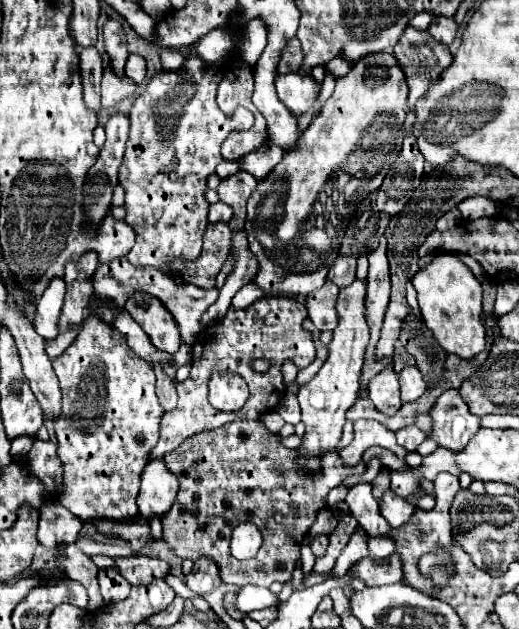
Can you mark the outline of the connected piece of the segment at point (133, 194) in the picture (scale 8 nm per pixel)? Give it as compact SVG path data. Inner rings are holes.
M191 55L191 59L187 59L177 71L159 71L153 75L147 89L135 99L129 111L131 135L119 167L119 183L125 189L125 221L137 233L135 245L127 255L133 265L151 265L167 271L171 261L195 261L201 253L201 239L207 227L209 209L209 203L203 197L203 191L207 189L207 177L215 173L215 167L223 161L221 143L227 139L227 135L231 131L249 129L253 123L253 115L244 107L238 107L230 119L223 115L215 101L219 79L223 79L221 63L219 67L211 67L211 71L207 71L199 55Z

